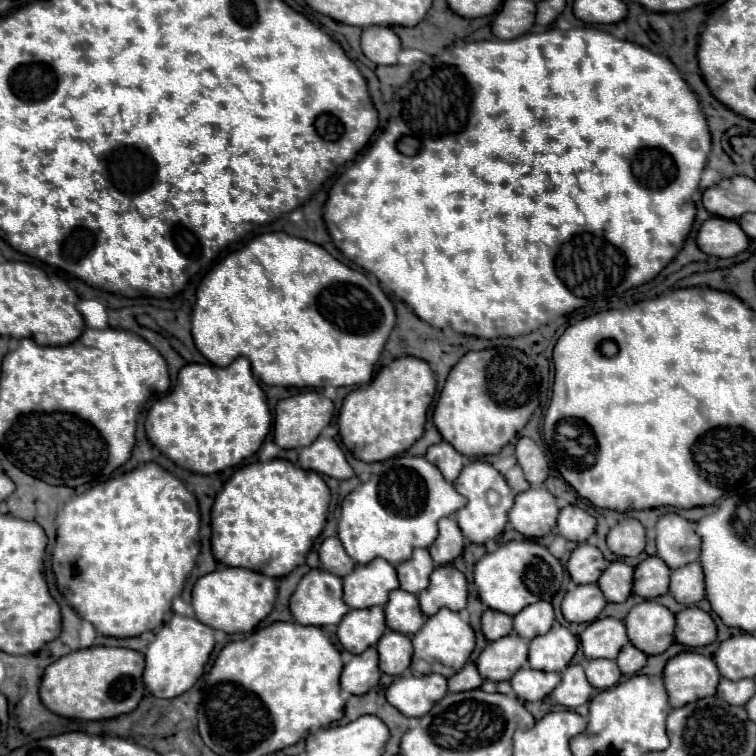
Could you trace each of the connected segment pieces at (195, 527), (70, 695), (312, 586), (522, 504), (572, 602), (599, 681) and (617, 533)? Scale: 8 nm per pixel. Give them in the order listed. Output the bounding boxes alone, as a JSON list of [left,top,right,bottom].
[[53,462,199,638],[39,646,143,720],[289,568,349,626],[509,488,559,538],[561,584,607,622],[585,660,621,690],[607,518,645,556]]

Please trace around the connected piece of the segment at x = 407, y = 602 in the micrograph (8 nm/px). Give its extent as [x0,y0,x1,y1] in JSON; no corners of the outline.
[387,588,425,636]

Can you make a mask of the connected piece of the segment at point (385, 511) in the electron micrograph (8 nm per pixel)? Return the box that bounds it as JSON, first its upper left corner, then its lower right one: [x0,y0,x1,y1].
[339,456,467,566]

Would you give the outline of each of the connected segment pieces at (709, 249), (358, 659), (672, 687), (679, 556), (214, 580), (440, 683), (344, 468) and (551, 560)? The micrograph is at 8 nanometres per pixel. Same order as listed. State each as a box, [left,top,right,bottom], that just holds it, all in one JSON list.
[[697,216,749,258],[341,648,379,695],[663,652,719,708],[657,514,701,568],[193,568,277,634],[387,674,447,718],[298,436,355,480],[475,540,563,616]]

